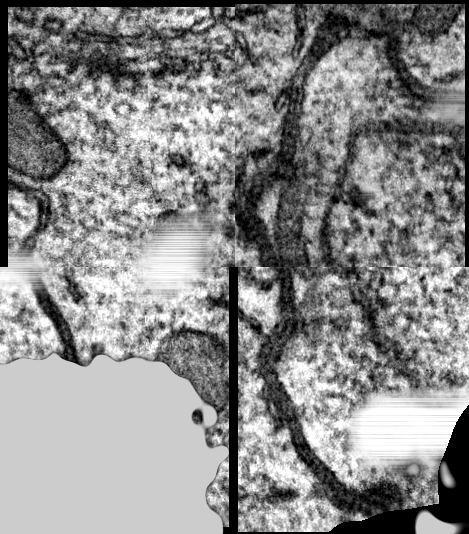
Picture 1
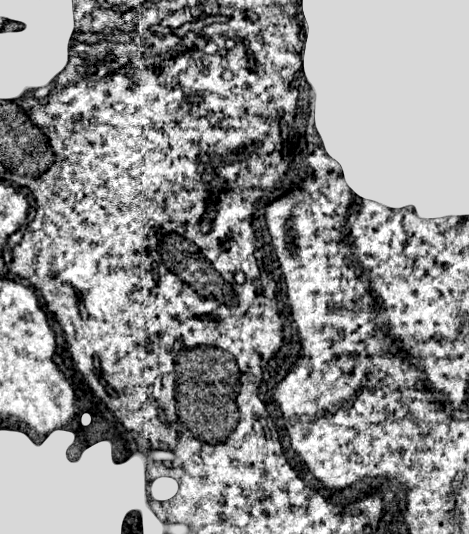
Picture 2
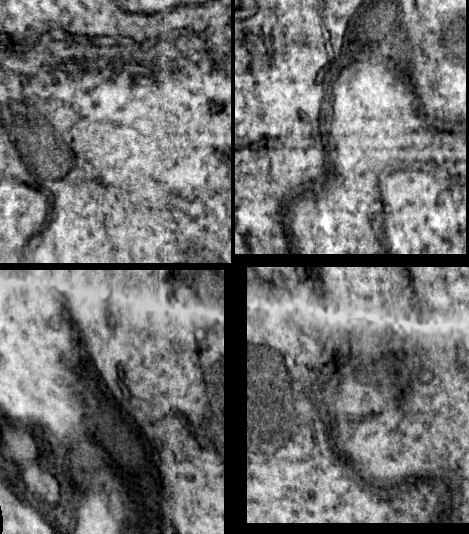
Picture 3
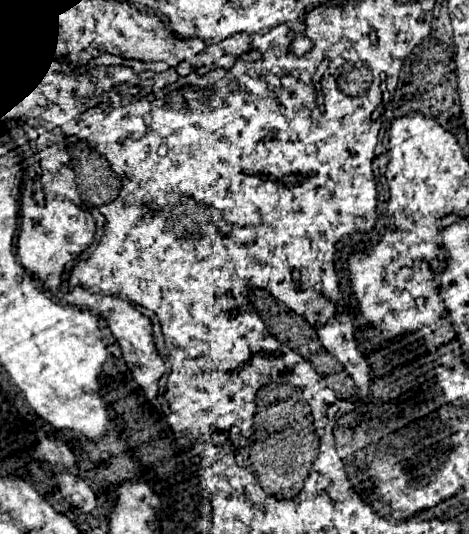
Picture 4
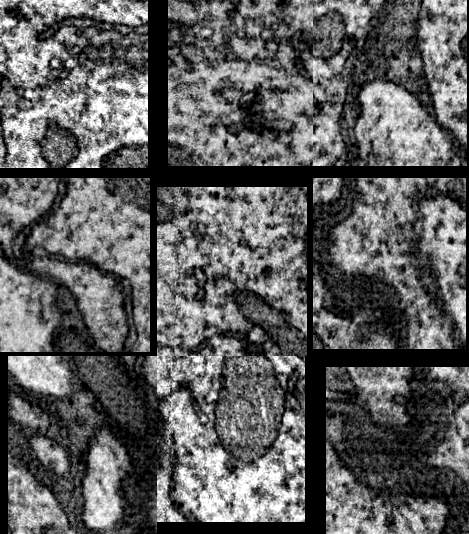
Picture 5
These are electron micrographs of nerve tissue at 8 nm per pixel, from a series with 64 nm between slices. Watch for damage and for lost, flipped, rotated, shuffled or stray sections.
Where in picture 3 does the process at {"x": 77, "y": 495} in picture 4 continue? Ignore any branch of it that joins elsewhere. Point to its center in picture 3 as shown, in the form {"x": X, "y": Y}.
{"x": 43, "y": 485}

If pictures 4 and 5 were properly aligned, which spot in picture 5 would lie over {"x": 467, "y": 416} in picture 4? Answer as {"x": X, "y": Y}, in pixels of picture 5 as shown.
{"x": 450, "y": 395}

